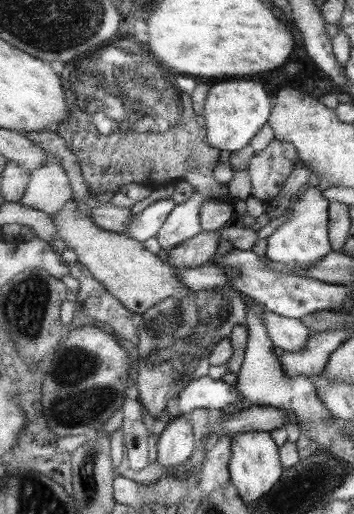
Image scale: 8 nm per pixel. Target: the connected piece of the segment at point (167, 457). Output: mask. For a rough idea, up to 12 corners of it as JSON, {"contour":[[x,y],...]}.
{"contour":[[174,416],[156,444],[159,465],[183,464],[196,444],[188,417]]}

